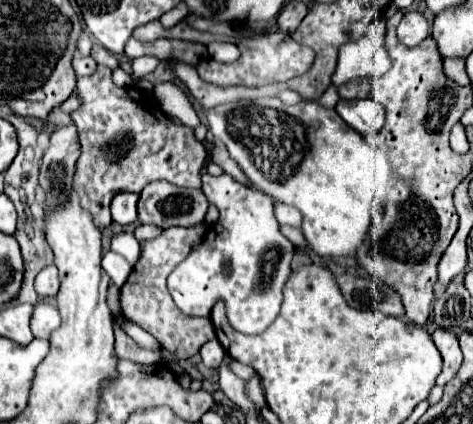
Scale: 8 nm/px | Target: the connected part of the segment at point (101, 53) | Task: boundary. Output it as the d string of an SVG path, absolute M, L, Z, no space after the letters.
M93 44L93 50L91 50L91 58L93 58L97 64L109 66L111 70L115 70L115 68L119 66L117 58L115 58L115 56L113 56L109 50L105 50L101 44Z

